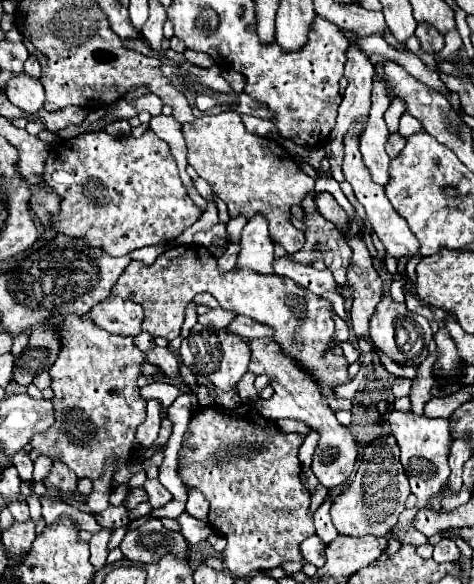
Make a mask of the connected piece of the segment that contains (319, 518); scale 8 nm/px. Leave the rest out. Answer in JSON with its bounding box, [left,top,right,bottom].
[314,500,338,544]

